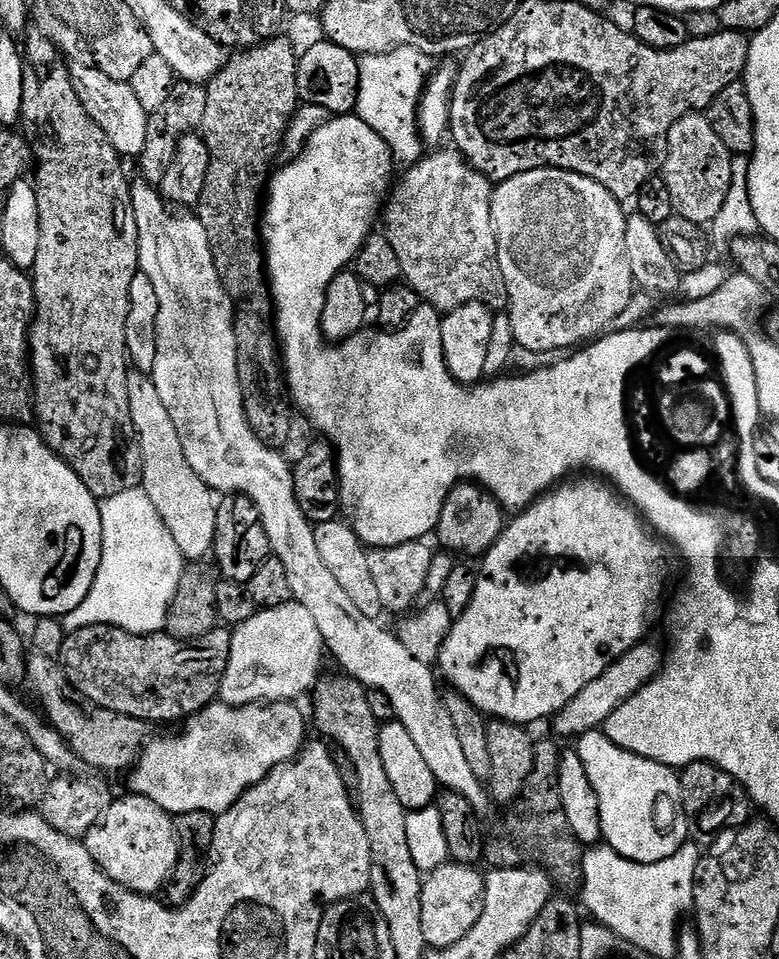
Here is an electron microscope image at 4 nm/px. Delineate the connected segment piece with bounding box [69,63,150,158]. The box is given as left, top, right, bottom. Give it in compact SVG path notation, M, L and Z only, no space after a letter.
M73 63L69 67L69 72L72 85L86 114L90 114L92 121L102 126L106 138L110 138L110 146L114 146L114 150L121 158L139 157L140 152L146 146L146 130L150 113L142 110L142 102L138 102L138 94L134 94L131 83L110 78L102 74L102 70L85 64Z

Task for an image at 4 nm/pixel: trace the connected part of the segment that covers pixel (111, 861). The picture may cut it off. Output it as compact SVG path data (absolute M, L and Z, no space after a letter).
M127 795L121 800L120 797L113 799L112 805L106 810L104 817L82 837L82 842L86 846L90 858L94 858L96 865L110 879L132 892L139 892L141 896L152 896L159 893L164 885L172 879L172 872L180 863L180 836L176 832L175 819L169 812L162 810L162 806L150 802L148 796Z

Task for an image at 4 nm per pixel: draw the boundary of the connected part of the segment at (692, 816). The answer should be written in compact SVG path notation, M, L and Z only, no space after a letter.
M687 764L679 773L680 789L682 790L682 806L686 810L688 831L691 839L701 846L712 843L724 832L733 828L743 828L753 815L754 808L750 803L747 792L740 787L726 770L717 764Z

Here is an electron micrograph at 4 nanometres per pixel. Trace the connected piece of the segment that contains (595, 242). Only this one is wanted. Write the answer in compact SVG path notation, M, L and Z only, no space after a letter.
M561 168L530 170L499 181L493 187L492 221L498 242L498 262L508 291L506 313L519 347L549 354L575 349L611 329L619 316L631 309L628 307L632 304L634 281L630 262L626 262L628 216L624 208L606 186Z

